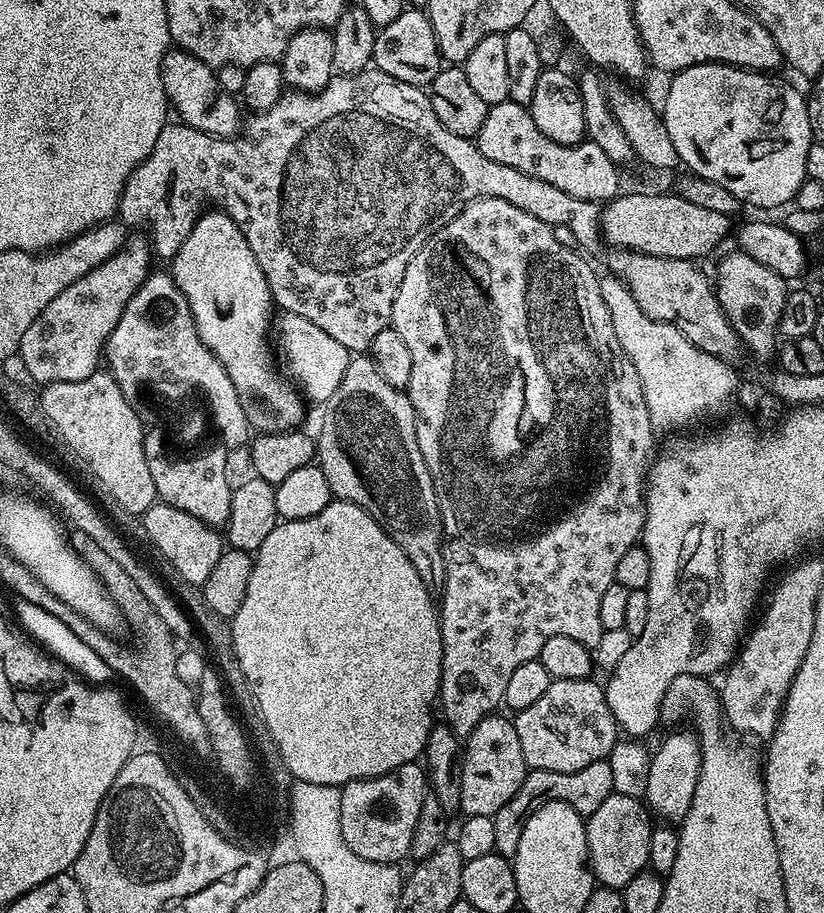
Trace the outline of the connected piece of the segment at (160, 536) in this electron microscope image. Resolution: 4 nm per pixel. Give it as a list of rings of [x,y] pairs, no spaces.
[[[157,502],[143,513],[144,528],[156,548],[176,567],[176,572],[188,584],[202,586],[206,578],[210,578],[210,570],[214,570],[214,562],[218,562],[222,551],[222,536],[215,527],[203,524],[198,518],[186,514],[186,510],[178,510],[174,506]]]

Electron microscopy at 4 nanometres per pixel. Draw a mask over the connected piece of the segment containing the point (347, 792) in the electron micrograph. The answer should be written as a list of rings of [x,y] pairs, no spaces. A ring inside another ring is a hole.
[[[419,763],[407,764],[406,766],[398,766],[398,770],[387,772],[381,776],[374,778],[366,778],[365,780],[355,780],[340,788],[340,825],[342,826],[342,838],[346,842],[346,846],[350,846],[350,850],[354,850],[354,854],[358,854],[358,858],[366,858],[370,862],[378,862],[379,864],[395,864],[401,863],[403,856],[407,857],[412,850],[412,835],[414,834],[414,826],[418,822],[418,810],[422,810],[422,802],[426,795],[426,772]]]

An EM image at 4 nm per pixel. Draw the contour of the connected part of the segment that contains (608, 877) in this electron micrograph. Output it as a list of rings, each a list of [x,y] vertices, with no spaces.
[[[617,790],[586,818],[586,842],[588,843],[588,866],[597,885],[605,888],[624,888],[634,874],[649,867],[650,834],[654,827],[643,799],[639,795],[627,796]]]

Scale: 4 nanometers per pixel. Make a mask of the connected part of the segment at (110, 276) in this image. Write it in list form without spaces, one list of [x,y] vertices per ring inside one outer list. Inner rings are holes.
[[[129,239],[109,260],[78,278],[78,282],[66,286],[66,290],[59,292],[37,314],[26,334],[22,335],[18,353],[18,360],[37,380],[37,385],[78,382],[98,371],[99,364],[96,363],[99,360],[101,363],[110,334],[114,326],[118,326],[122,310],[126,310],[126,302],[134,298],[142,282],[146,282],[153,271],[152,260],[154,253],[147,239]]]

